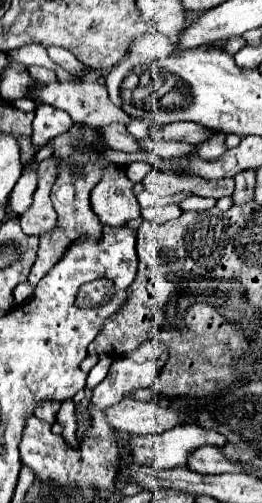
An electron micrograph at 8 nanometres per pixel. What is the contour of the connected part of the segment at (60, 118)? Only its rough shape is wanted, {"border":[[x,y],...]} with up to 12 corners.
{"border":[[37,105],[33,145],[43,145],[73,125],[69,113]]}

